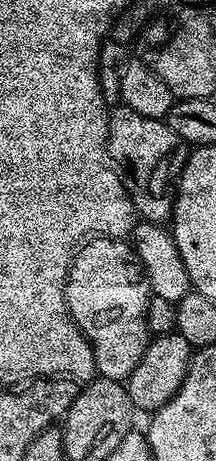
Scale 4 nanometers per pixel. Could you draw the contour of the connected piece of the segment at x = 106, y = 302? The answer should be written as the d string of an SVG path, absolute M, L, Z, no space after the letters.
M117 241L96 242L96 245L87 245L78 252L80 259L76 262L68 291L73 313L79 318L76 327L92 344L97 375L115 382L124 382L134 372L134 368L138 368L138 360L142 360L150 341L146 312L148 301L154 296L152 289L148 286L148 278L144 275L144 269L140 267L140 261L136 259L135 249L131 245L117 245Z

